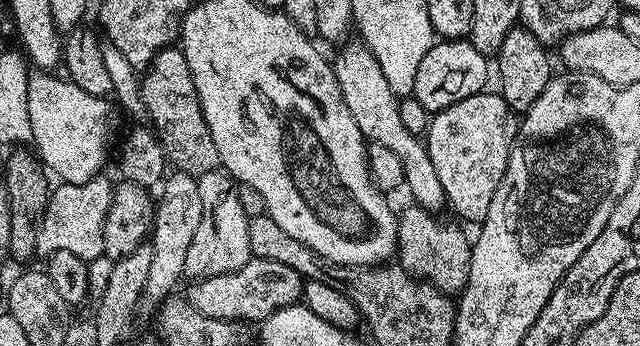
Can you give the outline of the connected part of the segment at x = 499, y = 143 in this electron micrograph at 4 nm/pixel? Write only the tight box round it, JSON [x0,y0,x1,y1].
[424,94,520,225]

